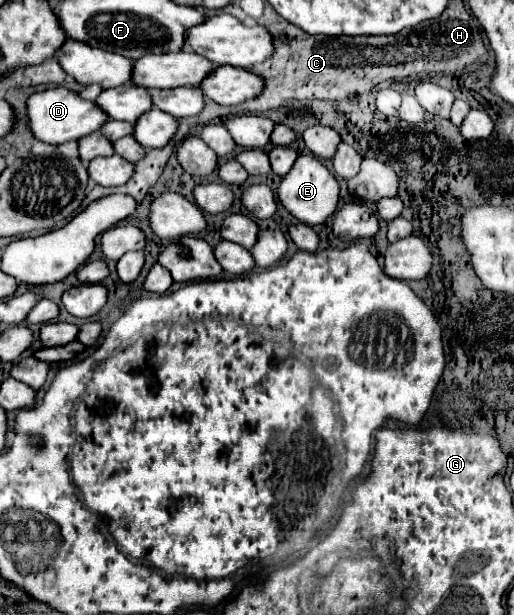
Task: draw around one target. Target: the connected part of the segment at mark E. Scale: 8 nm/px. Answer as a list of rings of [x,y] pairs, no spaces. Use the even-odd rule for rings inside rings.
[[[300,154],[292,170],[282,178],[280,188],[278,188],[278,200],[280,204],[302,224],[316,226],[324,224],[338,208],[340,200],[340,184],[338,180],[328,172],[326,166],[322,166],[314,156],[304,156]]]

